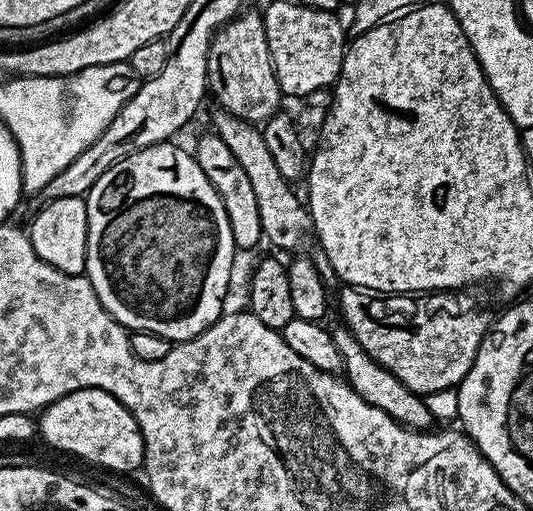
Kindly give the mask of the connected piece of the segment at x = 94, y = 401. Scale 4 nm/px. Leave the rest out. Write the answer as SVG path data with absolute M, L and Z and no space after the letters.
M76 390L46 406L39 414L39 434L55 449L98 462L109 472L140 471L145 464L145 441L135 416L102 390Z

